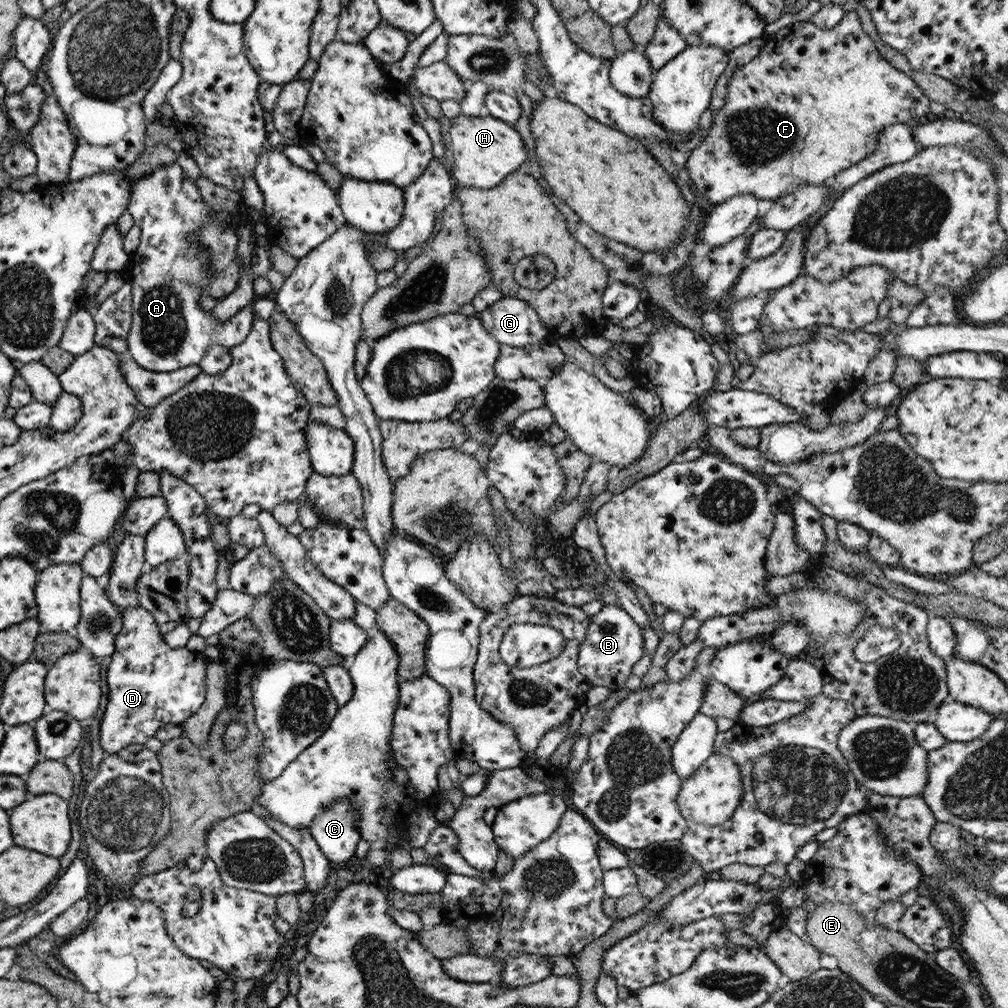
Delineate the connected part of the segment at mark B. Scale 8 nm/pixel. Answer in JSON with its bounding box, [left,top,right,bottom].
[576,605,645,692]

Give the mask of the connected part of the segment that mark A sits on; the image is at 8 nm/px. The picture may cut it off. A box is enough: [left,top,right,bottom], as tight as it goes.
[126,162,254,375]

